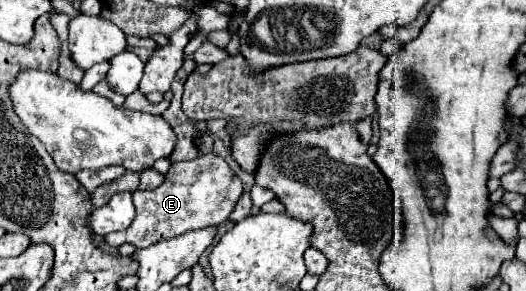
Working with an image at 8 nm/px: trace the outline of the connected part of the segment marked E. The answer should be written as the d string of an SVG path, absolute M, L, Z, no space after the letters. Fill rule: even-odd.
M201 155L191 161L171 163L165 173L165 181L153 191L133 191L133 205L137 209L135 221L125 231L109 233L103 241L109 247L119 247L123 243L135 245L135 249L145 249L157 241L171 239L183 235L193 229L213 227L229 219L235 203L243 193L243 185L239 177L231 171L231 167L217 155Z

